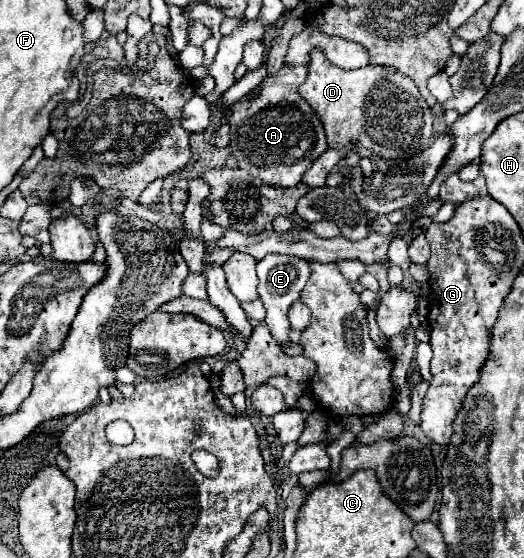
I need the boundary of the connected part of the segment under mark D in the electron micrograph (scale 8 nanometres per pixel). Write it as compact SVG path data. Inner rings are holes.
M312 50L308 60L308 78L300 86L300 96L316 110L328 140L328 148L334 150L362 150L368 148L374 156L384 160L404 158L412 154L418 144L424 148L432 140L432 112L422 98L416 84L390 66L362 66L356 70L342 70L332 66L320 54Z

